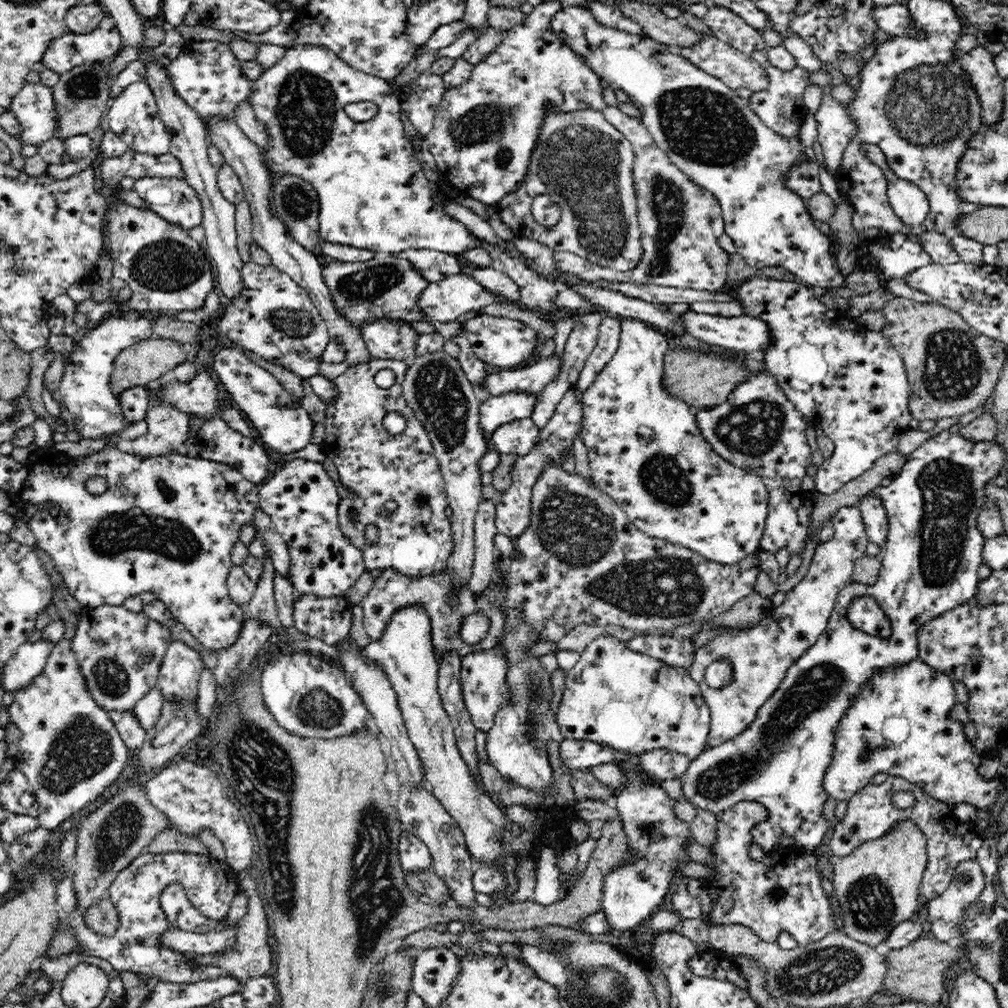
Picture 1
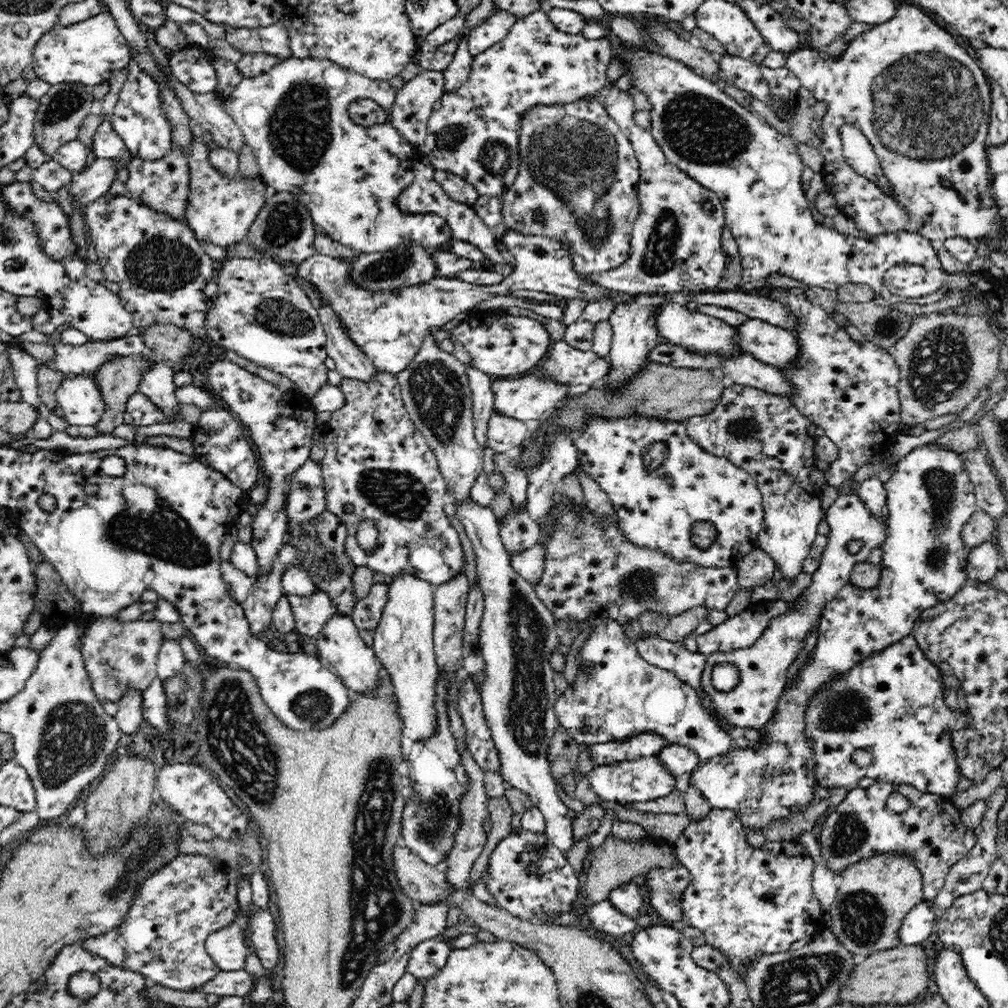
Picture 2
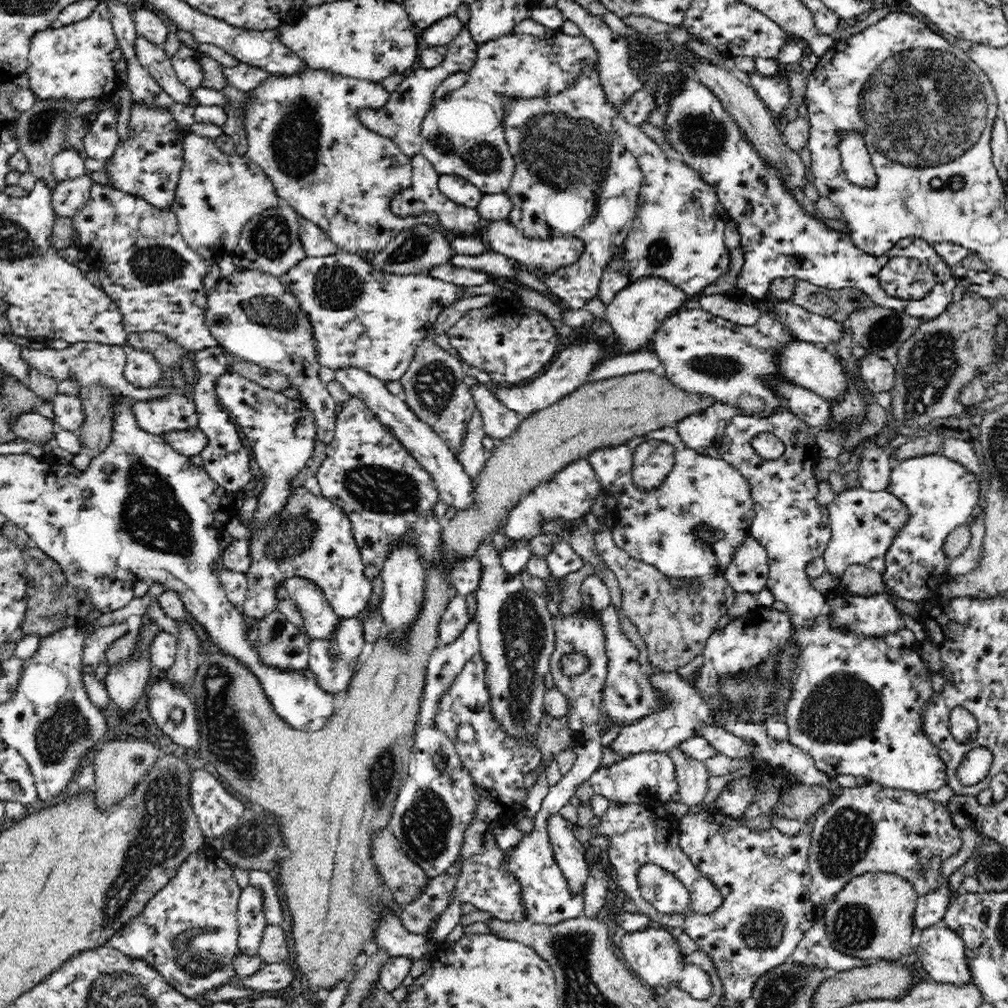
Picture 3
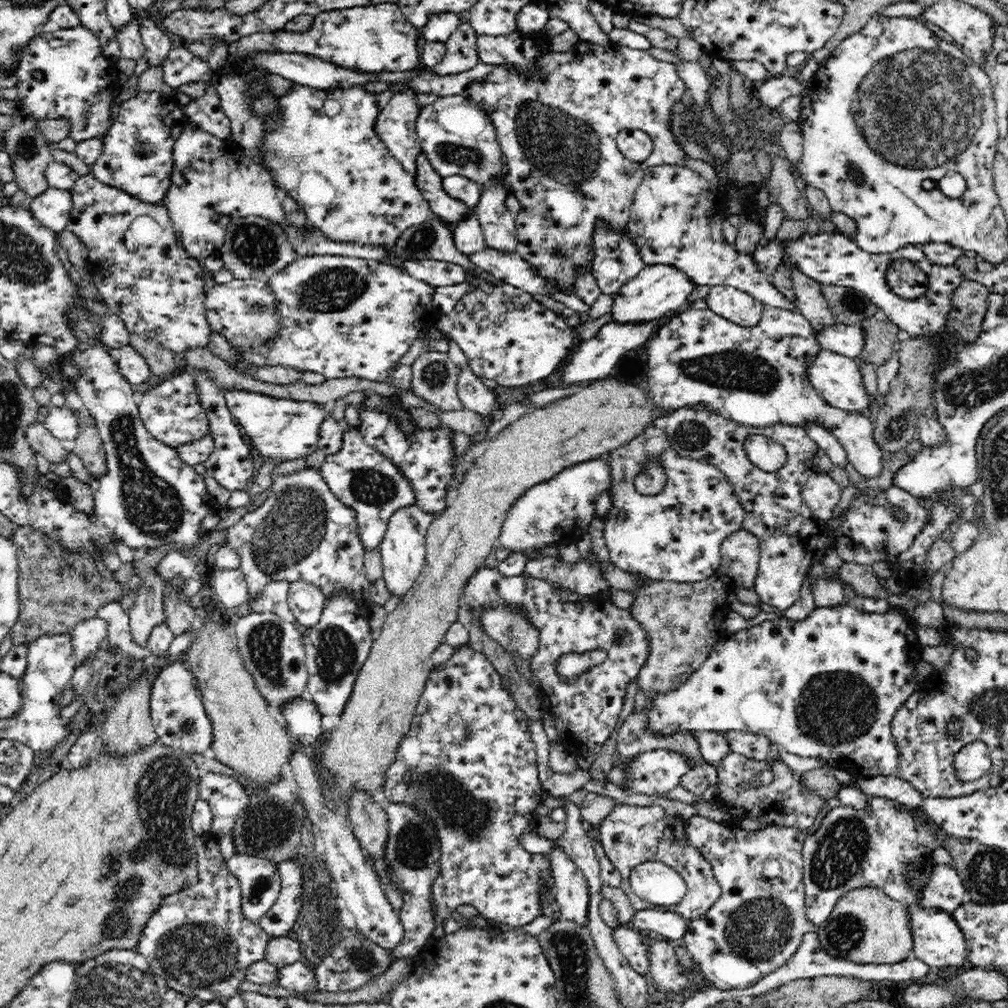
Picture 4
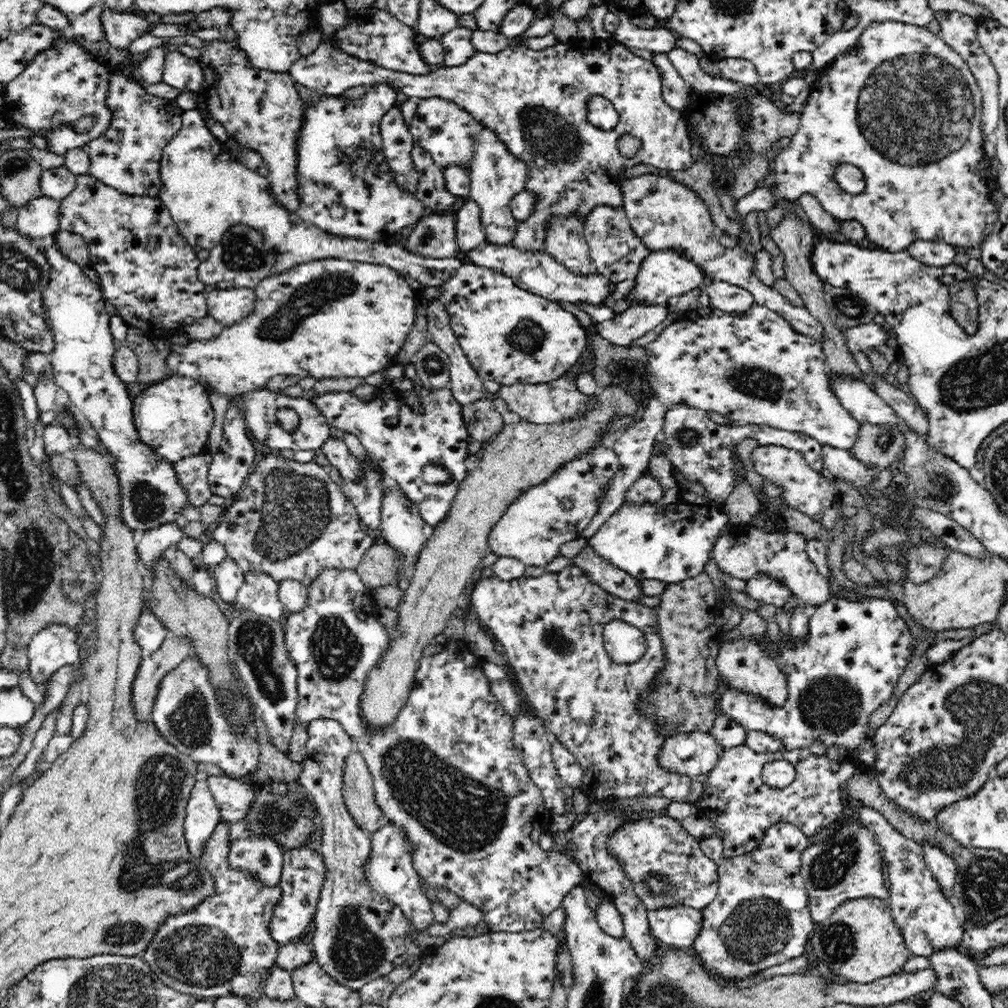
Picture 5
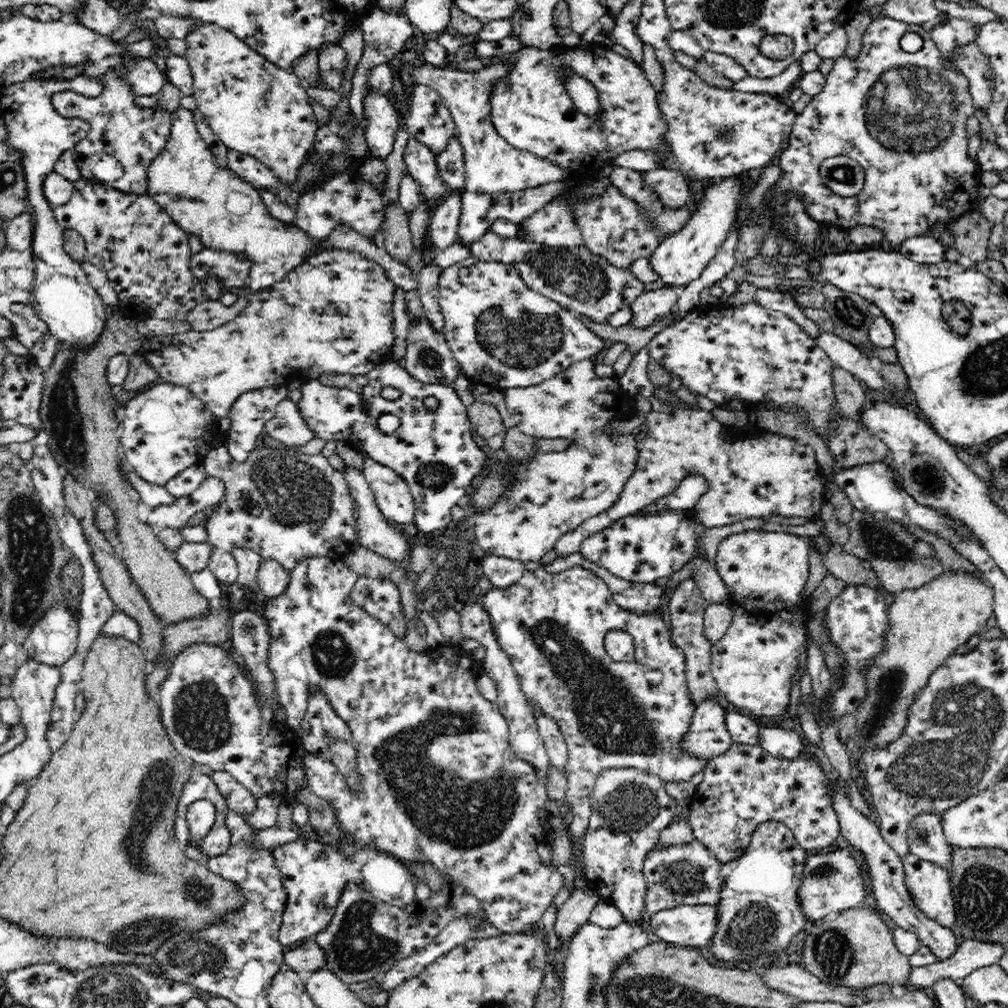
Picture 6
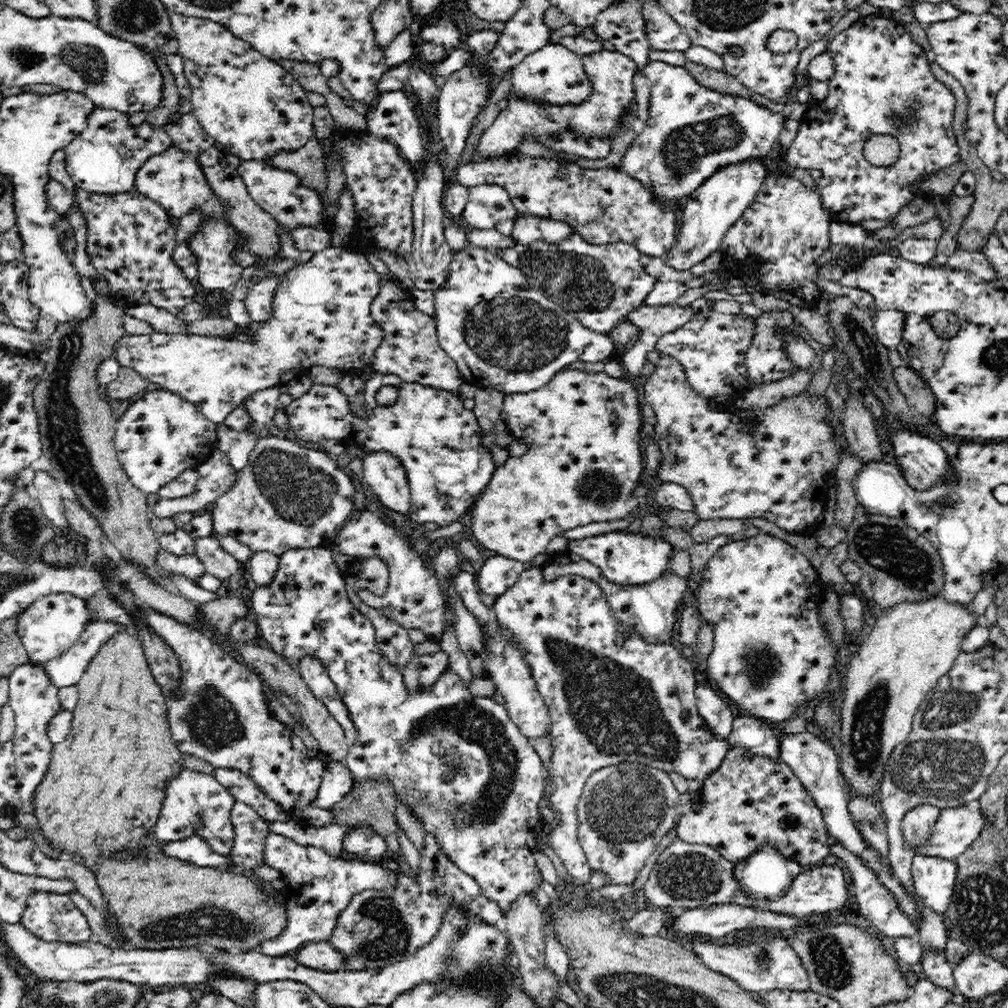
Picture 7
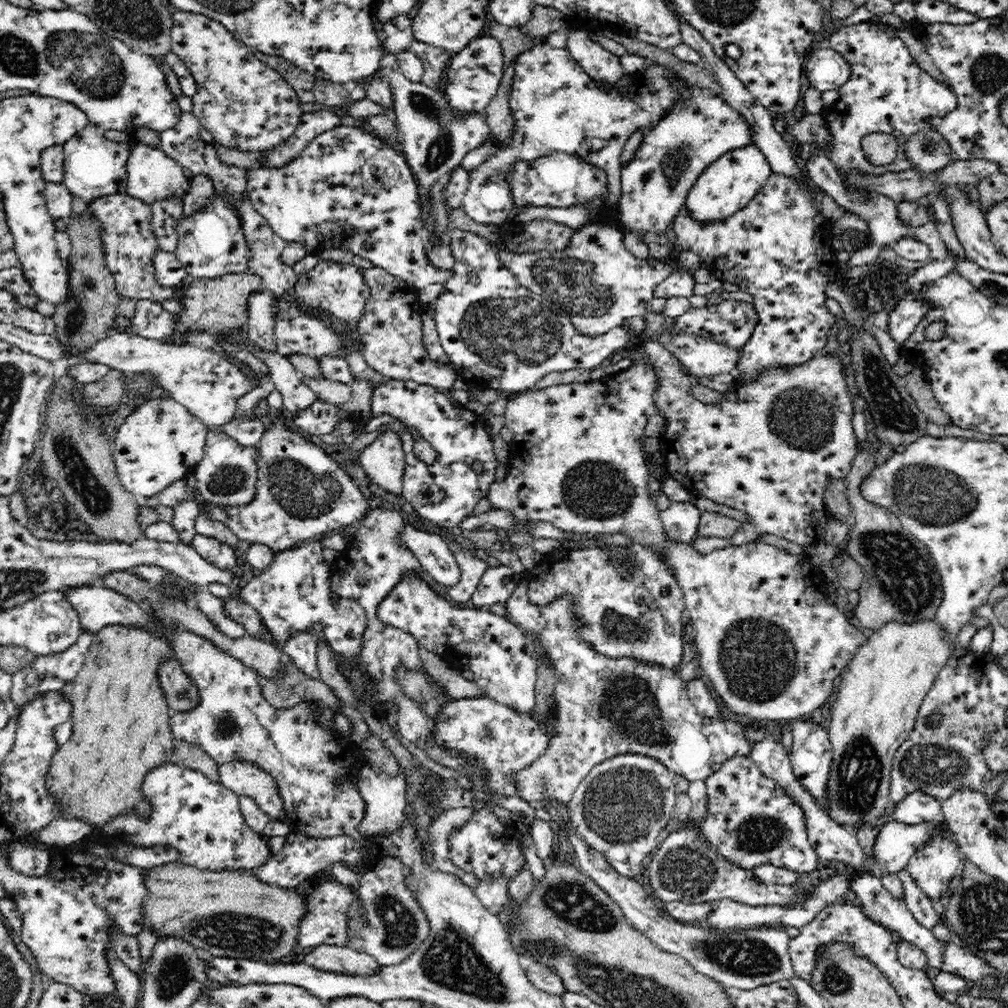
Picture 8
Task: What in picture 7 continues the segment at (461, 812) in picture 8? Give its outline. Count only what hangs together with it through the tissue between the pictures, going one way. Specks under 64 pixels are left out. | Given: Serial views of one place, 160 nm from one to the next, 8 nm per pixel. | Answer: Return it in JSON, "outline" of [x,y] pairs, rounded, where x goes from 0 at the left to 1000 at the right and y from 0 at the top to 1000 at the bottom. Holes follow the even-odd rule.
{"outline":[[[423,826],[419,849],[419,885],[413,881],[407,869],[397,865],[387,883],[359,884],[349,890],[348,896],[338,905],[333,921],[325,934],[333,942],[345,947],[345,954],[337,962],[381,960],[403,952],[425,937],[438,917],[438,909],[444,896],[468,895],[477,888],[476,878],[456,863],[444,849],[437,844],[430,827]]]}

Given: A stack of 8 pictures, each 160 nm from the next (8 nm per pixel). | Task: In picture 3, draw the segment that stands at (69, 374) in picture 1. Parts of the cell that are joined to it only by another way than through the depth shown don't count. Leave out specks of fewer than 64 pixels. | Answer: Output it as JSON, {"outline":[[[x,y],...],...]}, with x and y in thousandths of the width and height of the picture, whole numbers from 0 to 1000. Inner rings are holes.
{"outline":[[[58,391],[50,395],[57,425],[63,425],[76,430],[82,421],[81,398],[77,392]]]}

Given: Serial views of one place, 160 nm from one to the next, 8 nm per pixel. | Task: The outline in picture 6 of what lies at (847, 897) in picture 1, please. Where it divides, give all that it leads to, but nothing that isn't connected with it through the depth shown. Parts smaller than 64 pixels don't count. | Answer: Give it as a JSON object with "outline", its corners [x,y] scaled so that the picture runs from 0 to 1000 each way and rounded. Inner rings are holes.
{"outline":[[[855,899],[839,902],[836,906],[813,916],[806,916],[799,924],[797,938],[797,958],[816,975],[824,978],[842,980],[844,984],[855,984],[859,980],[867,978],[880,978],[890,984],[898,983],[902,972],[902,964],[906,958],[902,955],[902,949],[894,945],[887,936],[885,924],[879,915],[873,910],[873,903]]]}

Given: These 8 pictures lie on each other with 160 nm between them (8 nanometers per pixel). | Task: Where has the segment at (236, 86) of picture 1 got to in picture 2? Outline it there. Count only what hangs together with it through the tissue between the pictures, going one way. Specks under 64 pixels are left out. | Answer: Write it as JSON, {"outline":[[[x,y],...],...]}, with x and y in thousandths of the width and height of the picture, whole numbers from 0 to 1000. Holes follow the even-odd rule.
{"outline":[[[185,46],[172,52],[168,58],[168,67],[171,74],[176,77],[188,92],[213,92],[214,68],[210,64],[211,52],[202,47]]]}

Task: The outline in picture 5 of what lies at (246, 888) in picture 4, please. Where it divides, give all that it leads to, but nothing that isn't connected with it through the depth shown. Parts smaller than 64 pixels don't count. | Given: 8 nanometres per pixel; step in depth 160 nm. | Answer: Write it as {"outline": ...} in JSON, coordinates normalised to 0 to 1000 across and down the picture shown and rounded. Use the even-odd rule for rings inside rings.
{"outline":[[[238,829],[229,836],[227,856],[231,861],[251,866],[259,877],[275,879],[280,865],[282,841],[271,831]]]}

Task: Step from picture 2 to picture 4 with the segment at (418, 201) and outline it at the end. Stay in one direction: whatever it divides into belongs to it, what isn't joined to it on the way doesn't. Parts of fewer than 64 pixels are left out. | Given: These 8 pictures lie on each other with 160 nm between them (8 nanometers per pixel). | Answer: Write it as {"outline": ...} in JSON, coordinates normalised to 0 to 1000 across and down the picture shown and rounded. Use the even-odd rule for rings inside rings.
{"outline":[[[418,151],[413,161],[412,182],[419,194],[425,199],[430,215],[450,224],[468,208],[461,200],[448,196],[438,185],[439,176],[428,165],[427,159]]]}

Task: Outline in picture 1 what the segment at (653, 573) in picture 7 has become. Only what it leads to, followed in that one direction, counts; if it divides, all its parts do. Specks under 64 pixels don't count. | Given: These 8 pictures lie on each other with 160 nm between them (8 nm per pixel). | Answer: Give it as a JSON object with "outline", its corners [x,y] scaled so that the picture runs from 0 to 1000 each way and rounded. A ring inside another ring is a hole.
{"outline":[[[628,314],[613,315],[613,345],[610,346],[609,353],[606,354],[605,359],[597,365],[590,377],[582,383],[581,387],[576,389],[574,394],[574,403],[577,403],[577,425],[575,430],[577,430],[579,441],[583,443],[583,456],[585,457],[588,479],[605,492],[610,499],[613,499],[613,502],[617,503],[617,506],[621,508],[622,514],[629,519],[629,522],[633,523],[634,527],[650,535],[662,536],[667,540],[678,542],[696,551],[698,555],[714,560],[730,560],[742,551],[752,549],[763,503],[761,482],[751,470],[737,464],[732,465],[720,455],[717,455],[716,452],[711,451],[704,439],[700,438],[700,436],[693,431],[692,420],[689,419],[689,408],[685,403],[681,403],[681,400],[674,399],[671,395],[666,395],[665,391],[661,391],[661,387],[658,387],[658,357],[659,351],[664,346],[661,334],[654,330],[652,325],[640,318],[629,316]]]}

